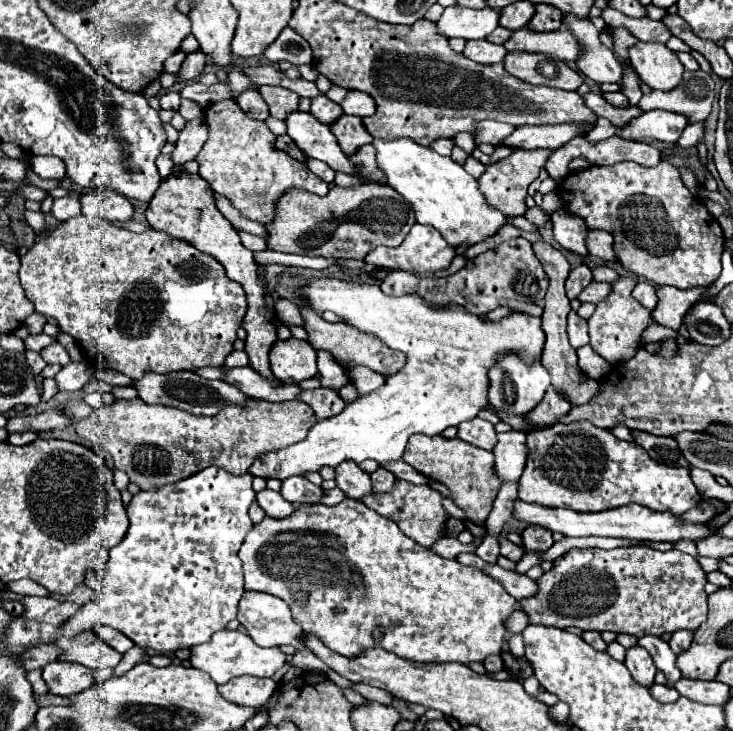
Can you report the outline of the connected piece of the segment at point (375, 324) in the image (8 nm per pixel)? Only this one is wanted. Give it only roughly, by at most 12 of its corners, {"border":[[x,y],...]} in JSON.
{"border":[[376,284],[296,288],[406,354],[368,396],[260,456],[288,478],[400,460],[488,406],[488,370],[534,364],[542,320],[488,320]]}

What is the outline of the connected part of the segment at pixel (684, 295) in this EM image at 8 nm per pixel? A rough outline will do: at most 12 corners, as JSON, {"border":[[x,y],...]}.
{"border":[[712,284],[658,286],[652,322],[678,332],[682,316]]}

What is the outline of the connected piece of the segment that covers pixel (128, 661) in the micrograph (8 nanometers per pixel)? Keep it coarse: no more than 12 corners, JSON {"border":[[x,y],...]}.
{"border":[[134,646],[122,656],[114,674],[128,672],[144,658],[144,648]]}

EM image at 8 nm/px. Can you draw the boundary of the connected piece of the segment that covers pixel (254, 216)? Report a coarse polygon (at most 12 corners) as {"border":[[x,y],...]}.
{"border":[[236,100],[208,104],[198,174],[268,226],[290,188],[328,184]]}

